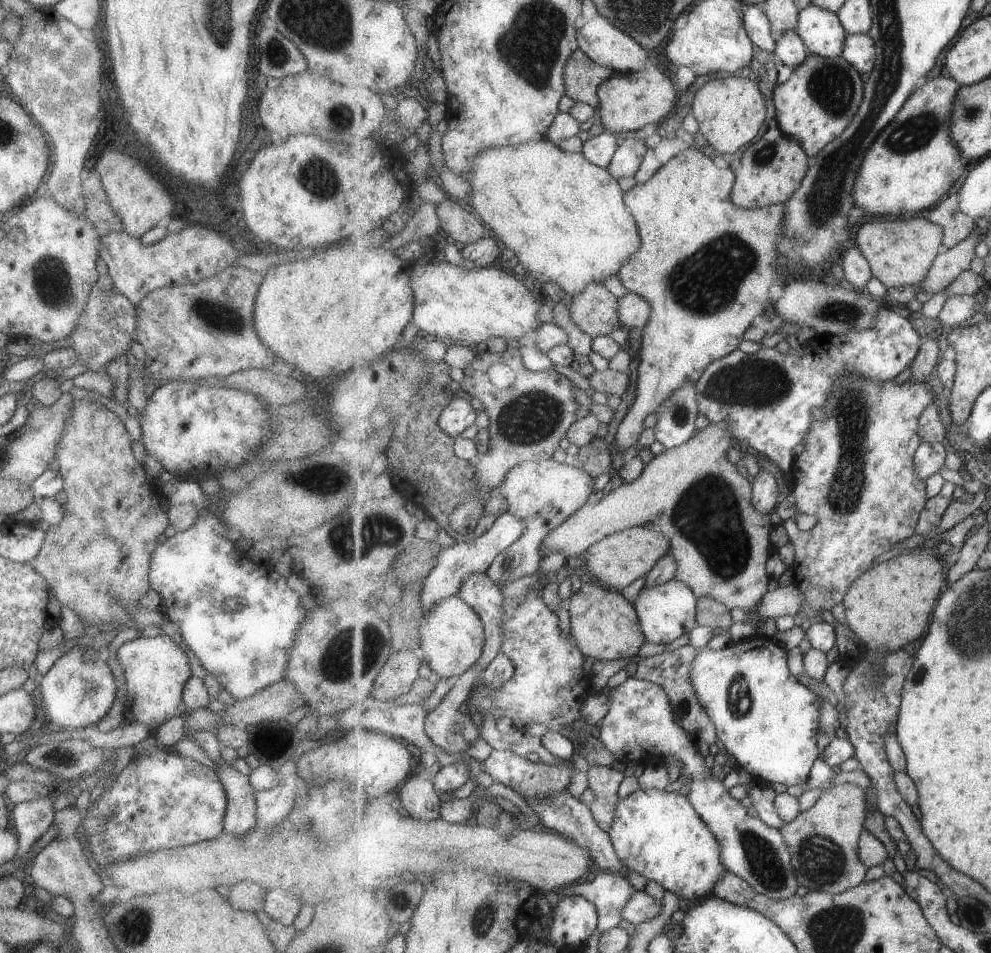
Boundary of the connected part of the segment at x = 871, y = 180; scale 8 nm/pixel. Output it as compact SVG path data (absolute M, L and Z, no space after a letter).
M939 76L926 83L923 89L916 91L908 99L897 118L881 132L877 141L869 148L868 155L865 156L855 186L858 207L862 207L873 217L884 214L904 217L915 212L924 212L926 208L936 206L940 200L948 196L948 192L954 188L954 182L957 180L954 178L956 176L954 170L966 164L963 152L954 142L951 133L954 101L963 86L953 76L949 78Z

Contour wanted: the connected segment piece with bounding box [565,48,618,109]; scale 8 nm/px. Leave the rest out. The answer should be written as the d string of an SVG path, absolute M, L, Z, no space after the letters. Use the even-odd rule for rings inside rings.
M581 48L569 60L565 72L567 94L578 102L595 106L601 105L600 91L602 83L616 75L614 69L598 64Z

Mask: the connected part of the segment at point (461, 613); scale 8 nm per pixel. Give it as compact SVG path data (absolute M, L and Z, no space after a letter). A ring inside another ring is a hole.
M460 594L451 596L429 611L422 619L421 654L433 666L439 678L465 675L485 655L487 628L481 614Z

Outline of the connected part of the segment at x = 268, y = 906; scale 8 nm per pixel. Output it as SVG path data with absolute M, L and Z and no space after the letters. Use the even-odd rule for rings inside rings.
M272 889L266 893L264 908L262 909L279 923L290 926L294 924L302 905L302 900L294 894L290 894L290 891Z

